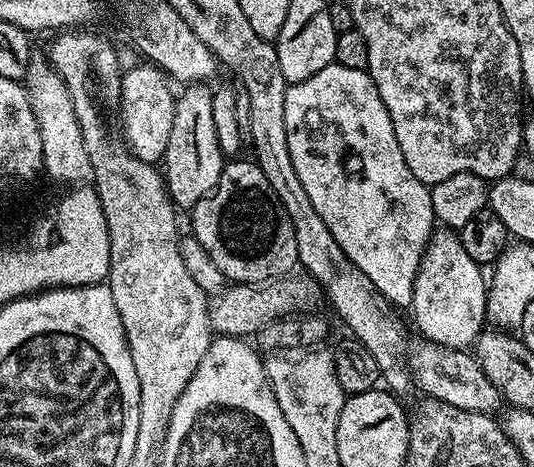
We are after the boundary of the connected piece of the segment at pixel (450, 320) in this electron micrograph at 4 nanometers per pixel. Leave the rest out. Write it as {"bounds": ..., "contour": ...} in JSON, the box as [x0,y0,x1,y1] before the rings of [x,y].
{"bounds":[411,229,487,349],"contour":[[[453,229],[434,230],[433,236],[429,238],[429,244],[421,258],[421,264],[415,277],[415,289],[413,290],[413,302],[411,312],[417,327],[422,331],[424,338],[430,343],[437,343],[439,346],[469,349],[481,336],[486,326],[485,306],[487,305],[487,275],[482,264],[471,261],[467,249],[463,249],[460,234]]]}

